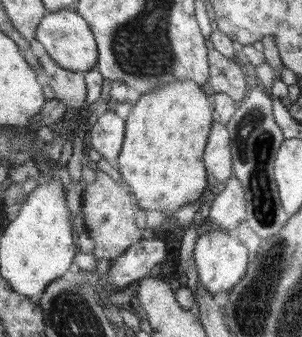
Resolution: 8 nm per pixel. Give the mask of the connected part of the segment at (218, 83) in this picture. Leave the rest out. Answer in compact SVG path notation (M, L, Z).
M216 49L207 50L209 77L206 90L210 97L215 93L225 93L236 103L246 97L251 84L247 84L238 61L228 59Z

